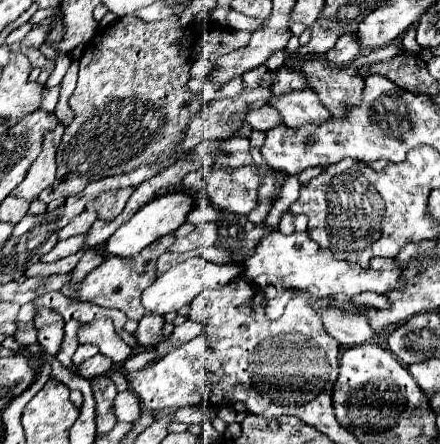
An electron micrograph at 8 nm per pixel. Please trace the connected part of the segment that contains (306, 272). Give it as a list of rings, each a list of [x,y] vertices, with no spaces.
[[[281,231],[267,233],[243,267],[243,277],[247,277],[249,281],[255,281],[259,275],[267,275],[269,285],[273,285],[279,291],[279,295],[285,289],[297,289],[317,299],[337,293],[343,295],[357,295],[363,291],[385,293],[393,285],[397,285],[397,281],[401,281],[401,273],[403,273],[401,267],[397,267],[393,259],[375,257],[371,259],[369,267],[363,269],[357,263],[335,259],[329,249],[321,249],[313,239],[309,239],[307,233],[283,235]]]

